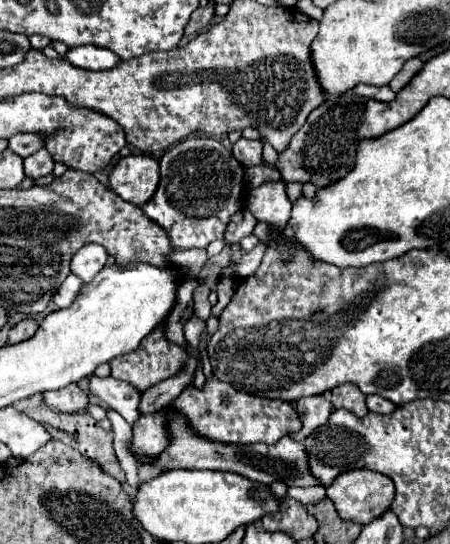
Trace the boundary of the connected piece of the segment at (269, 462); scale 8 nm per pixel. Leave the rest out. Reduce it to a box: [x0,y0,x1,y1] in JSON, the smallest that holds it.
[150,409,320,487]

